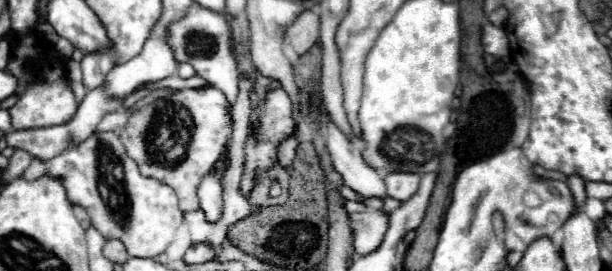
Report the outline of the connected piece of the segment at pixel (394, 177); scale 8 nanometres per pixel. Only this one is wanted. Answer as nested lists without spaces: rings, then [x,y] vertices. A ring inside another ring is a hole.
[[[394,172],[394,174],[388,174],[384,178],[384,182],[386,182],[388,196],[404,202],[418,190],[420,176],[418,174],[406,174],[406,172]]]

